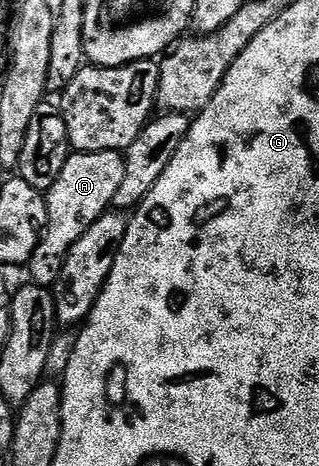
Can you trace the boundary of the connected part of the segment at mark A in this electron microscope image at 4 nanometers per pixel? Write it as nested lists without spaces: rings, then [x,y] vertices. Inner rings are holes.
[[[96,151],[95,153],[71,152],[64,163],[59,178],[45,194],[47,205],[47,221],[41,241],[35,248],[28,262],[28,270],[33,284],[53,287],[58,282],[64,261],[69,252],[82,235],[103,217],[113,206],[116,191],[120,191],[120,183],[124,183],[126,174],[126,158],[121,152]]]

